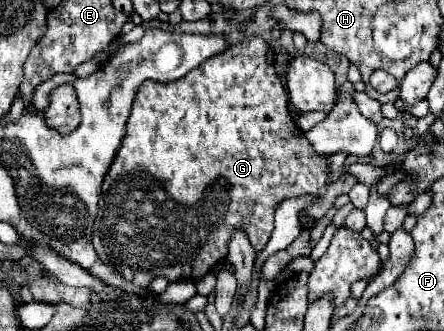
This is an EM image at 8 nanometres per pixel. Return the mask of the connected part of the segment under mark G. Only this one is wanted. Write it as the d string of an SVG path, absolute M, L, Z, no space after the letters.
M249 37L237 45L231 45L225 53L215 55L207 59L203 65L193 69L193 73L185 75L179 81L173 83L157 83L157 81L145 81L141 89L135 95L135 103L131 109L131 117L127 123L127 135L123 139L121 149L117 151L117 157L103 181L103 193L99 199L99 213L93 227L93 247L97 255L113 265L127 281L131 281L137 287L149 287L151 279L165 277L169 283L173 281L197 281L205 273L209 273L215 265L219 265L221 259L227 255L227 241L235 229L243 229L249 235L251 245L255 251L265 249L271 233L273 233L273 213L275 207L291 197L301 195L313 195L317 193L329 179L329 161L327 155L315 153L315 149L305 141L303 131L293 123L289 109L287 109L287 91L281 83L281 79L275 75L273 67L267 63L269 43L263 37Z

